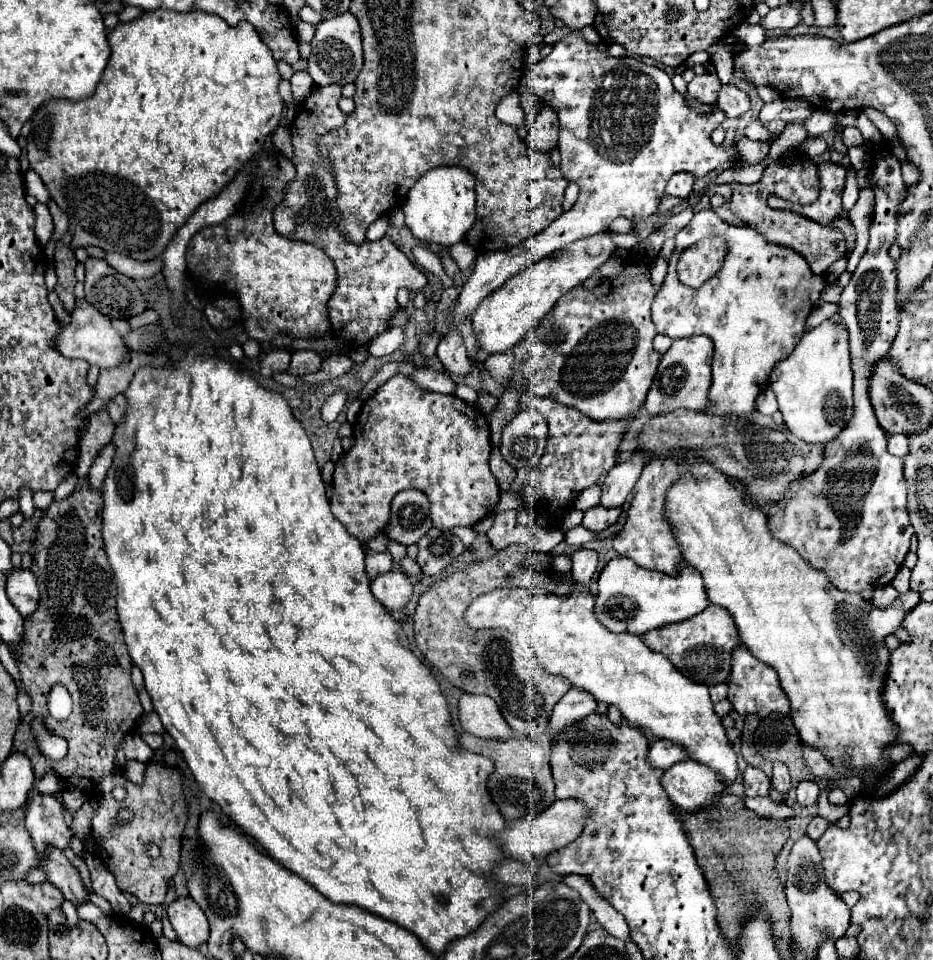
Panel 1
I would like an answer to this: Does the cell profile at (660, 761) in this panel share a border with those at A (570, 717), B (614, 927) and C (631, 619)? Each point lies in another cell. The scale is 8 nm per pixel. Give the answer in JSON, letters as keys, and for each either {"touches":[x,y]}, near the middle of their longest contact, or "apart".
{"A":"apart","B":"apart","C":"apart"}

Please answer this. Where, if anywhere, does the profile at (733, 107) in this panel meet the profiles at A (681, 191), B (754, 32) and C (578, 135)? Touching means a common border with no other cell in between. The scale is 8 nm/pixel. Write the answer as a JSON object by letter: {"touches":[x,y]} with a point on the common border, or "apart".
{"A":"apart","B":"apart","C":{"touches":[721,109]}}

